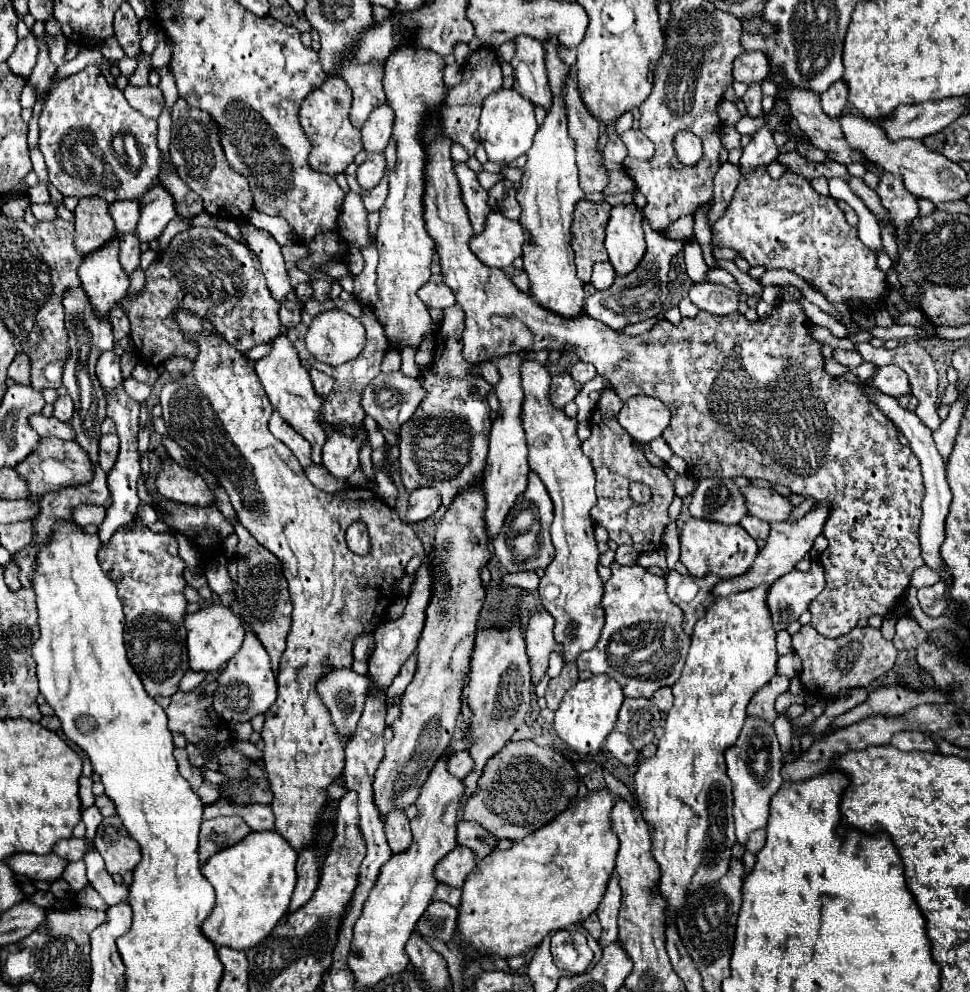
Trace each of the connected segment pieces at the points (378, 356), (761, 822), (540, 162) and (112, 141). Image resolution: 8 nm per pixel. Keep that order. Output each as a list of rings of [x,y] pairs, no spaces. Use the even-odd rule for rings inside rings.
[[[337,300],[335,304],[341,306],[341,308],[345,308],[345,310],[351,312],[351,314],[359,316],[361,324],[363,324],[365,330],[367,330],[365,350],[363,350],[355,360],[351,360],[351,362],[343,364],[343,366],[327,366],[327,364],[317,362],[315,358],[311,358],[311,354],[309,354],[309,350],[305,348],[305,342],[303,342],[303,338],[305,338],[305,324],[303,324],[303,322],[299,322],[295,328],[289,328],[289,330],[287,330],[287,338],[293,342],[293,346],[297,348],[299,356],[301,356],[303,360],[307,360],[313,368],[317,368],[317,370],[321,370],[321,372],[327,372],[331,378],[335,378],[335,386],[333,386],[331,394],[327,396],[327,400],[325,400],[323,406],[321,406],[321,418],[323,418],[327,424],[331,424],[335,430],[339,430],[339,432],[343,432],[343,434],[347,434],[347,436],[353,436],[357,428],[363,428],[363,418],[365,418],[365,412],[363,412],[363,408],[359,406],[359,394],[361,394],[361,390],[379,374],[379,364],[381,364],[387,348],[385,348],[383,328],[381,328],[381,324],[377,322],[371,306],[359,304],[357,300],[353,300],[353,302]]]
[[[747,716],[745,726],[737,738],[737,742],[725,750],[725,764],[727,764],[727,774],[733,782],[733,796],[735,796],[735,806],[733,806],[733,818],[735,818],[735,834],[741,844],[747,842],[747,834],[765,828],[767,818],[769,818],[769,800],[771,796],[781,788],[781,748],[773,730],[773,724],[769,724],[763,718],[753,718]]]
[[[551,38],[545,46],[547,50],[547,72],[549,84],[555,94],[553,106],[545,116],[543,126],[537,130],[531,150],[527,152],[527,166],[523,170],[521,190],[517,192],[517,200],[521,204],[521,226],[531,230],[531,244],[523,248],[523,268],[531,280],[529,294],[539,300],[541,306],[561,314],[561,316],[579,316],[581,304],[585,300],[583,282],[575,274],[573,250],[569,242],[569,228],[573,220],[573,210],[579,200],[585,198],[585,192],[579,186],[579,172],[575,164],[575,142],[567,132],[567,114],[565,102],[561,98],[565,78],[571,74],[571,68],[563,64],[557,56],[559,42]]]
[[[37,38],[37,42],[39,42],[39,60],[37,60],[37,66],[35,66],[29,82],[37,86],[37,96],[41,96],[45,90],[49,90],[45,108],[39,118],[39,128],[41,128],[39,148],[47,162],[49,182],[63,196],[75,196],[75,198],[99,196],[109,204],[113,204],[115,200],[139,200],[153,186],[153,182],[157,180],[157,174],[159,174],[161,152],[157,148],[157,120],[147,118],[147,116],[139,114],[137,110],[133,110],[127,104],[123,92],[115,86],[109,86],[105,76],[101,74],[101,70],[93,64],[83,68],[77,74],[71,74],[67,80],[53,84],[51,78],[55,74],[55,64],[49,60],[43,38]],[[129,142],[133,142],[135,148],[139,150],[137,160],[141,158],[141,166],[129,164],[131,162],[131,154],[129,154],[131,144]]]

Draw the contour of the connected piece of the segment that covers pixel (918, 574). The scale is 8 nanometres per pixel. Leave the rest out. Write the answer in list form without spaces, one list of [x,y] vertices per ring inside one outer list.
[[[921,566],[921,568],[917,568],[915,572],[913,572],[913,578],[910,580],[910,586],[919,589],[922,587],[929,587],[931,584],[935,584],[935,582],[939,582],[941,578],[929,568],[929,566]]]

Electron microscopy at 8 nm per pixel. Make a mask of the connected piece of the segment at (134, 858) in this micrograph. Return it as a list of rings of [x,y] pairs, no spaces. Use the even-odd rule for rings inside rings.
[[[117,816],[103,818],[93,842],[105,860],[105,870],[111,876],[113,874],[123,876],[125,872],[133,870],[141,860],[139,844],[133,842],[133,838],[129,838],[127,830],[123,828]]]

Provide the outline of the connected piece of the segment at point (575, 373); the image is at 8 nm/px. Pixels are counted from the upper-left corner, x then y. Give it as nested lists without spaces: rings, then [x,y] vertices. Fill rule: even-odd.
[[[575,362],[573,366],[571,366],[571,376],[577,380],[577,382],[581,382],[581,384],[585,384],[585,382],[589,382],[591,378],[595,378],[595,366],[591,366],[589,362]]]

